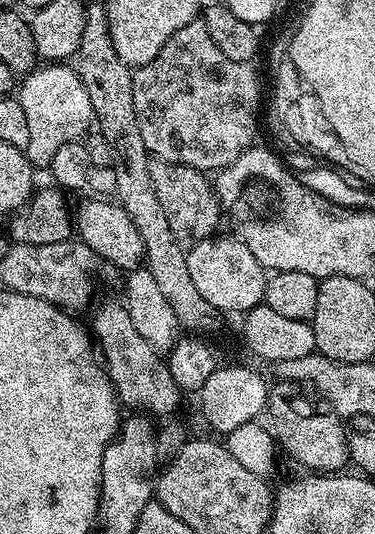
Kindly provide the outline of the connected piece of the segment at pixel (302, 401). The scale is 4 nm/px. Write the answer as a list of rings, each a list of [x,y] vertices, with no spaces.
[[[287,381],[273,382],[268,388],[268,406],[266,408],[266,419],[270,424],[270,430],[278,444],[279,450],[284,451],[290,458],[296,462],[301,463],[302,466],[308,467],[309,472],[312,473],[340,473],[349,466],[350,460],[348,458],[348,436],[349,432],[344,431],[341,416],[335,413],[329,413],[327,410],[320,411],[317,415],[304,415],[304,411],[312,411],[316,407],[316,403],[311,399],[311,394],[303,395],[301,388],[297,384],[289,383]]]

